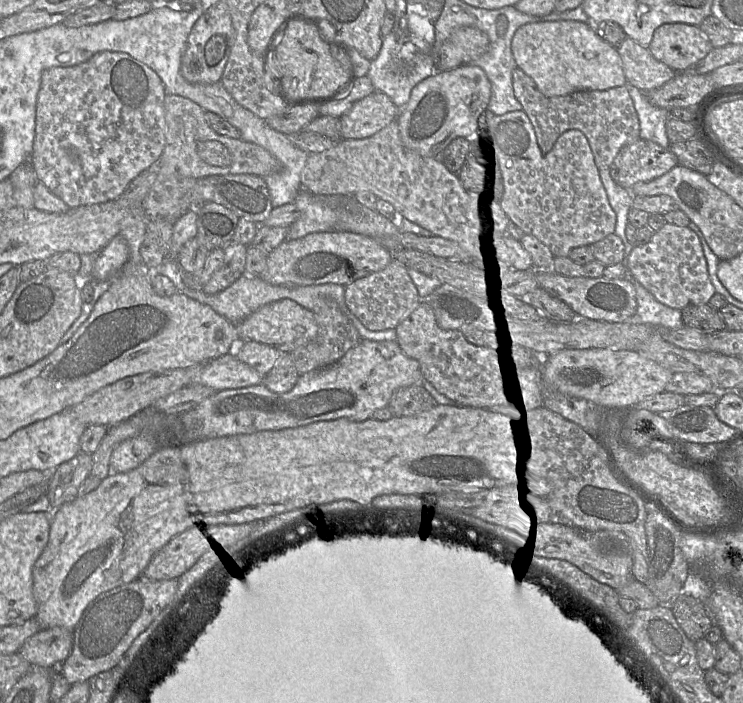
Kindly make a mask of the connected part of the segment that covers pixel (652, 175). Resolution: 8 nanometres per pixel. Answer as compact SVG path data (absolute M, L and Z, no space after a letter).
M639 138L621 148L609 170L618 185L630 190L636 183L654 180L678 164L669 148Z

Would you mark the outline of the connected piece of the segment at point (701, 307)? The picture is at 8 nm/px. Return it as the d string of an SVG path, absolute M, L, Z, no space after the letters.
M709 304L688 305L681 309L683 326L697 329L706 335L726 329L718 310Z

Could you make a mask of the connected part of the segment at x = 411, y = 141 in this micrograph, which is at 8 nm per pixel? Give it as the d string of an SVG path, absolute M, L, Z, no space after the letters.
M474 64L440 71L412 90L405 107L397 118L404 145L425 156L438 155L455 138L475 139L479 124L487 111L492 96L492 85L486 72Z

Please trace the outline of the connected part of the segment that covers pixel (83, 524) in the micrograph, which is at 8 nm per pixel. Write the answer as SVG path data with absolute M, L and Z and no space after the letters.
M436 405L412 416L393 416L388 420L354 421L338 418L280 430L219 436L189 444L163 444L137 468L125 473L109 474L95 490L83 497L76 497L52 512L48 543L33 567L33 594L37 603L35 618L43 628L63 627L73 630L83 612L99 595L141 577L152 557L172 538L198 526L213 522L228 524L251 522L311 504L323 504L342 499L353 499L361 504L369 504L373 498L385 494L438 494L513 485L517 478L531 470L529 456L514 427L500 420L494 411L460 405Z

